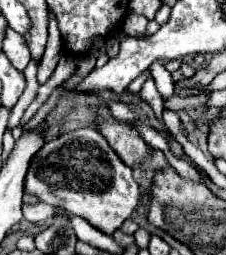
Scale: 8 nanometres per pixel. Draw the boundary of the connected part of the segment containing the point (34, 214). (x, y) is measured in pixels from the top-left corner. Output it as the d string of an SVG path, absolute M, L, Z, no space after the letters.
M42 202L34 205L23 204L22 212L24 218L32 223L40 223L56 216L54 208Z

